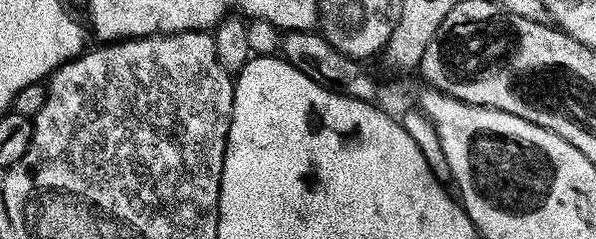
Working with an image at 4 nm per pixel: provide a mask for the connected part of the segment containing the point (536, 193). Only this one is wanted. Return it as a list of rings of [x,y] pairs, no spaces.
[[[479,129],[467,141],[467,173],[479,198],[495,211],[515,218],[534,215],[546,208],[554,183],[557,183],[557,165],[545,148],[525,137],[489,129]]]

